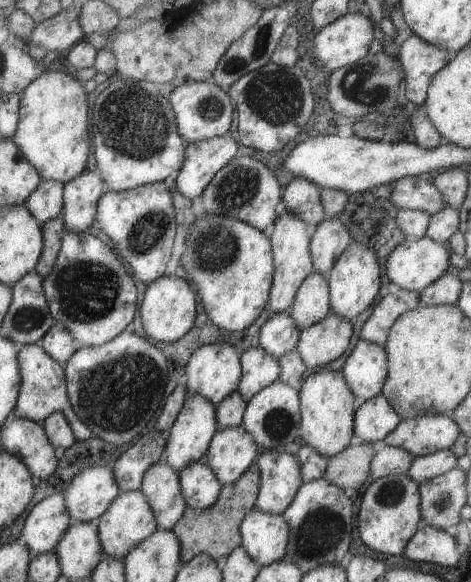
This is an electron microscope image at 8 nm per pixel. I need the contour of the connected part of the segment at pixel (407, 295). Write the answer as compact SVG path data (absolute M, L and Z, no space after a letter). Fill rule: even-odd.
M398 289L386 294L373 306L370 316L361 327L359 338L384 346L389 328L403 312L420 306L419 291Z

